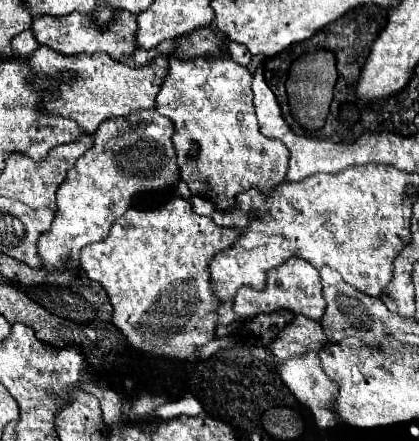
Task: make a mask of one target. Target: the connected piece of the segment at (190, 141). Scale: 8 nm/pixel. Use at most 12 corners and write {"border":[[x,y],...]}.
{"border":[[171,58],[157,112],[179,178],[231,210],[285,182],[259,132],[251,72]]}

